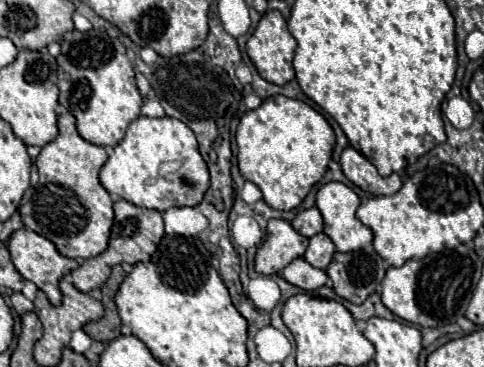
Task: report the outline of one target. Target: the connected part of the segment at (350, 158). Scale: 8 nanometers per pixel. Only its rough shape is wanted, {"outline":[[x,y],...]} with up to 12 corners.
{"outline":[[346,147],[344,175],[372,195],[394,195],[398,173],[382,177],[354,147]]}

